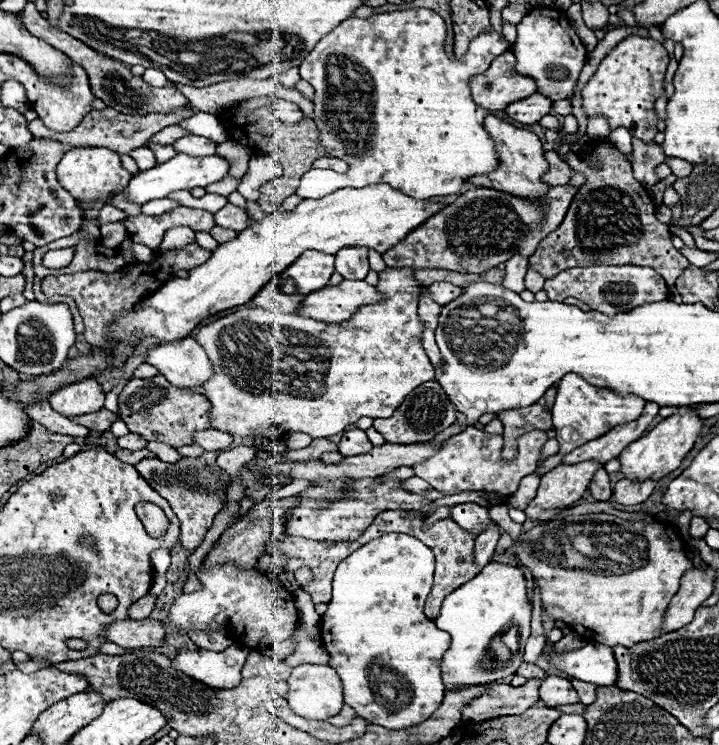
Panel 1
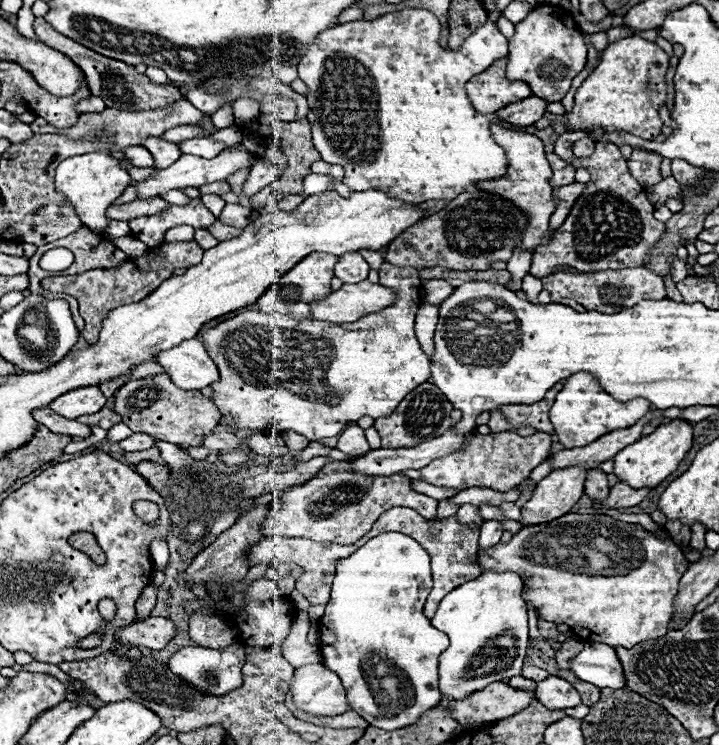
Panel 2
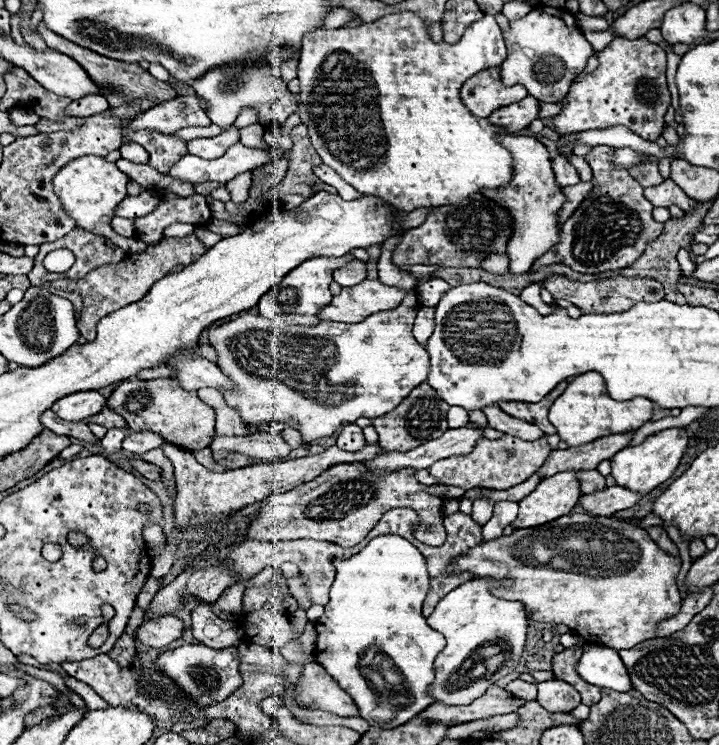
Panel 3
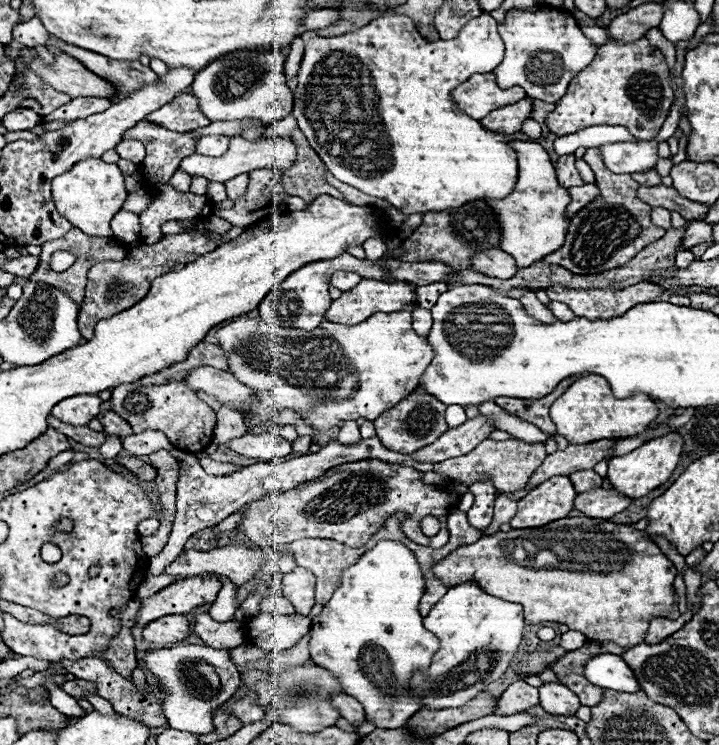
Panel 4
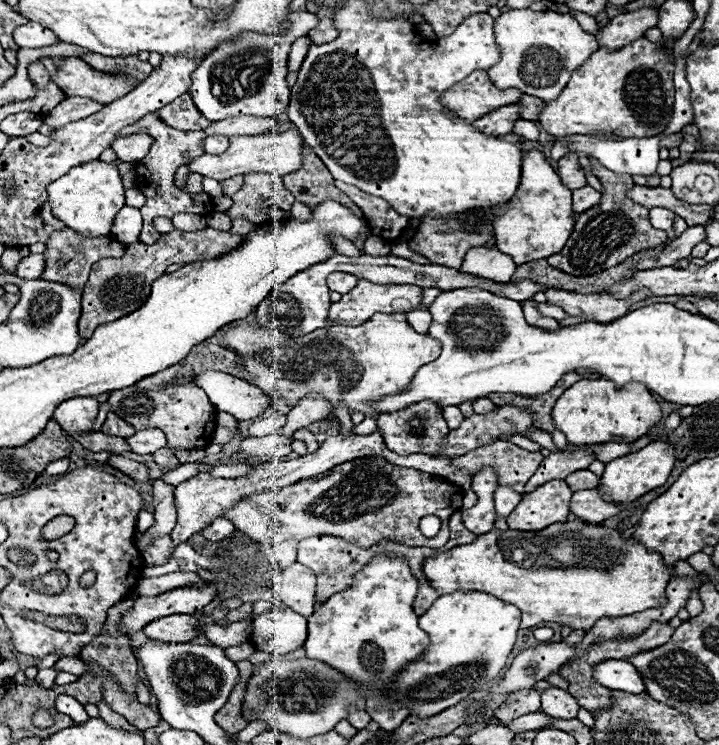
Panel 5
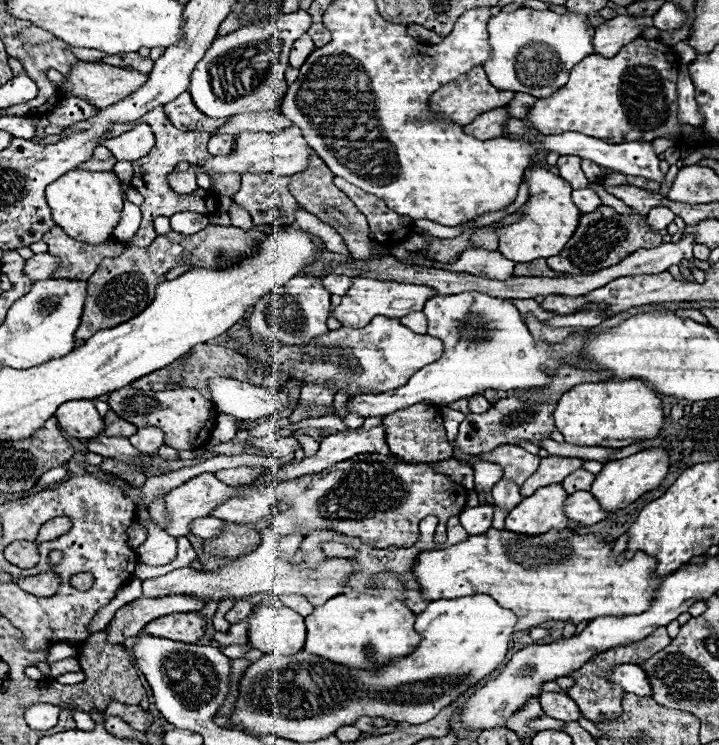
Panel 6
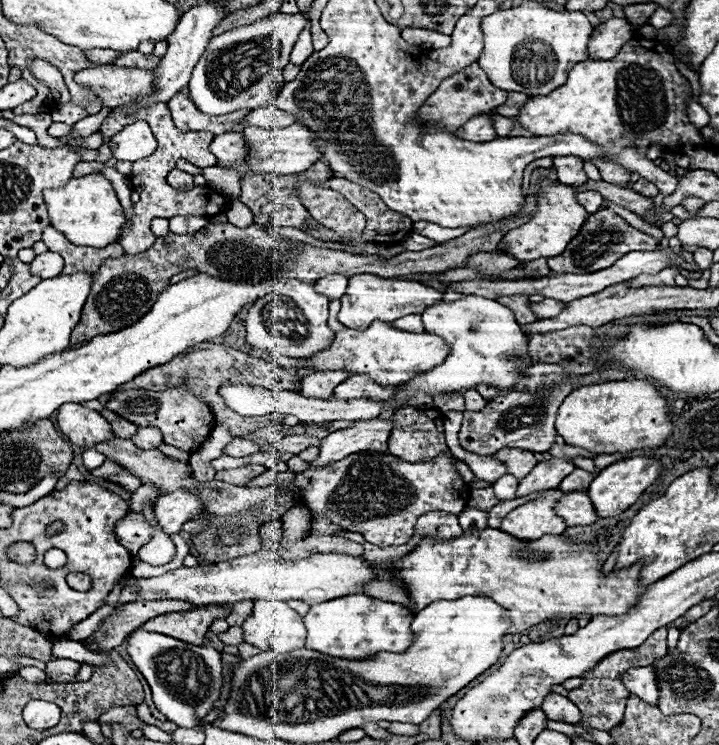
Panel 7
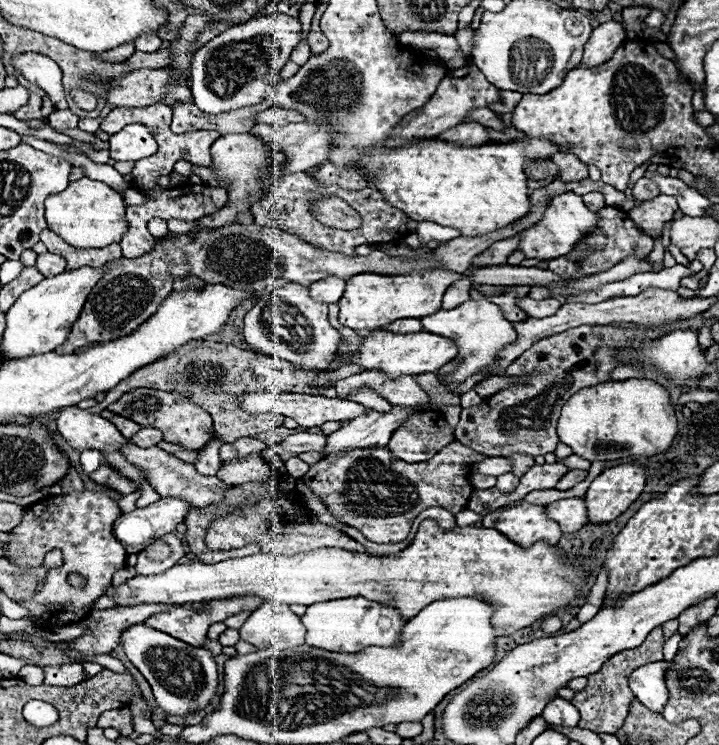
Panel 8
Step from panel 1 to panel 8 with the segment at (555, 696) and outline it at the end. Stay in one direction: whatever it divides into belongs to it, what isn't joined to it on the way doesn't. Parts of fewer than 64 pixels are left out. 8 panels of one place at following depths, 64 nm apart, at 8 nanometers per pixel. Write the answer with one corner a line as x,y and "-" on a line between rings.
556,696
546,704
542,716
548,724
560,724
560,726
578,726
580,722
580,712
560,696

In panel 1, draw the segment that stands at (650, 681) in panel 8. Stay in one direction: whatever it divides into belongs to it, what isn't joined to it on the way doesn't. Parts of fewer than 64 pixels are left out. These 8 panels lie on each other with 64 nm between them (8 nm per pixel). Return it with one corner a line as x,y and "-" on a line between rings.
548,642
546,660
552,662
554,668
588,684
614,686
616,682
616,660
612,658
612,648
604,644
588,644
578,650
558,652
556,646

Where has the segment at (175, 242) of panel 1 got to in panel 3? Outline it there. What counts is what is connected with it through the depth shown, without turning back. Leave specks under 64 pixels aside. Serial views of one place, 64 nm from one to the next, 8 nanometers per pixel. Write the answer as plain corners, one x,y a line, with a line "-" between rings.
172,224
164,230
164,236
168,238
184,238
188,234
194,232
195,226
188,226
188,224

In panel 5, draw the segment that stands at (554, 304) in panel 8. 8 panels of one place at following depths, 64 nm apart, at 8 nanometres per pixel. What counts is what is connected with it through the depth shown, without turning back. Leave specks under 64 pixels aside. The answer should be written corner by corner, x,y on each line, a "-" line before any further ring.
560,288
546,290
548,304
558,304
570,316
584,316
596,322
610,322
614,318
620,318
630,310
632,304
650,296
652,294
648,288
640,288
622,300
614,298
612,294
576,294
576,292
568,292

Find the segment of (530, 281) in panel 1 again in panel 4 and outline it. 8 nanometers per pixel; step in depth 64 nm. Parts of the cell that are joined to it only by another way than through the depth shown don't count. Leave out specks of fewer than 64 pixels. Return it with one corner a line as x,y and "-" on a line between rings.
528,290
522,298
522,304
526,306
526,310
540,322
552,322
552,310
548,306
544,306
538,298
536,298
536,290

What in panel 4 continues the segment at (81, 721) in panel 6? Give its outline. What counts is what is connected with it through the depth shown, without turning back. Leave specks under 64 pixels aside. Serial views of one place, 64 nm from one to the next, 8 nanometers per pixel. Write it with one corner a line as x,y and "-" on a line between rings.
57,685
56,688
50,690
50,702
61,713
68,717
80,719
85,716
85,712
78,705
77,700
72,696
66,694

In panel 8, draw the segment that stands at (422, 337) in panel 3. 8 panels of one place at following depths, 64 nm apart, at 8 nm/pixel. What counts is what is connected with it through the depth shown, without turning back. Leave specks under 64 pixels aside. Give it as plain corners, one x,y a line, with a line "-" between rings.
402,318
402,320
396,320
396,322
388,324
388,330
396,332
396,334
420,332
422,330
422,324
420,324
420,318

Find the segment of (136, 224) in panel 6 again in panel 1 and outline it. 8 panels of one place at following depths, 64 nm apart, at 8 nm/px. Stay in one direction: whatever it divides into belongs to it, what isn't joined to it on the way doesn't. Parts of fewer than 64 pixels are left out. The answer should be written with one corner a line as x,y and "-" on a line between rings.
120,222
104,224
100,226
100,232
102,232
102,244
112,246
112,248
118,248
126,236
126,228

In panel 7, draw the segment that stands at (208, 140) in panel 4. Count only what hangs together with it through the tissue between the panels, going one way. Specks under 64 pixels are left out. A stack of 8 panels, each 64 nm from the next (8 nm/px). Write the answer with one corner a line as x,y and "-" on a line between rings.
226,132
222,136
216,136
212,142
210,142
210,152
220,160
220,162
226,162
226,164
232,164
236,160
242,160
246,158
246,142
244,142
244,136
238,134
238,132

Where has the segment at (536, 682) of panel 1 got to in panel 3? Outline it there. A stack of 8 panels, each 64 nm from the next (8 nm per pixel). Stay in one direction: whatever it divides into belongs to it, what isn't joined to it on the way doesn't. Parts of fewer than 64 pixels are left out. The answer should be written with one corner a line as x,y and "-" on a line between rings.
492,684
480,698
476,698
472,704
466,706
444,706
444,704
432,704
428,710
420,712
424,718
436,718
442,722
448,722
452,726
464,724
464,722
474,722
480,718
492,718
500,714
510,714
516,712
524,700
512,696
508,690

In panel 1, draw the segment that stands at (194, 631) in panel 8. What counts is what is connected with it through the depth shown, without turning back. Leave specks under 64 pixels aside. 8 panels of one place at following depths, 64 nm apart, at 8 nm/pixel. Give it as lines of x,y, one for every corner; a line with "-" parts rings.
114,620
104,630
104,640
122,648
148,648
164,642
168,628
158,620

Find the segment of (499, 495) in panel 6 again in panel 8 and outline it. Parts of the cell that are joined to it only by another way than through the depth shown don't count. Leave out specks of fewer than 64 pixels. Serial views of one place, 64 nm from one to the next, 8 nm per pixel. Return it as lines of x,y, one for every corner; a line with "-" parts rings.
512,472
502,474
502,476
498,476
498,480
496,480
496,488
498,488
502,494
510,494
510,492
514,492
514,488
518,486
518,480
520,480
520,478
516,478

